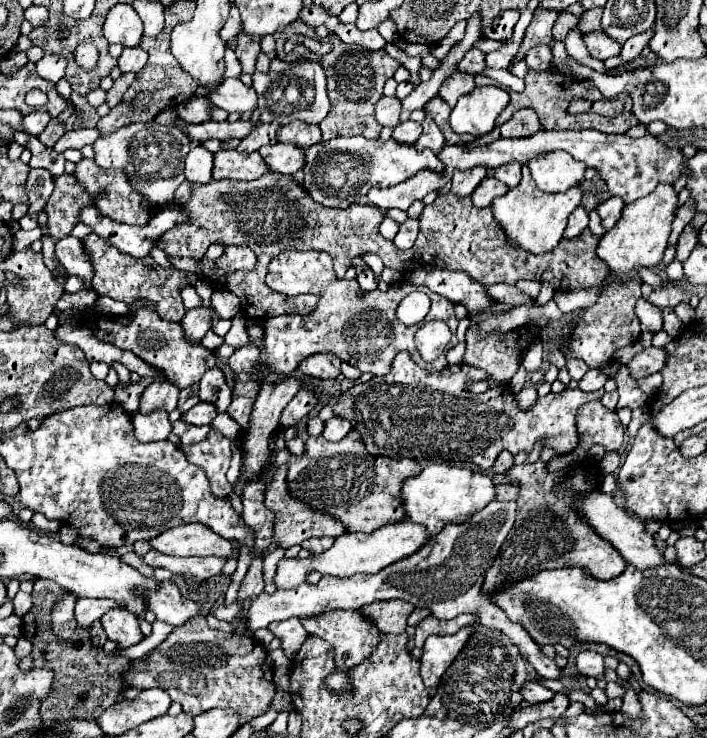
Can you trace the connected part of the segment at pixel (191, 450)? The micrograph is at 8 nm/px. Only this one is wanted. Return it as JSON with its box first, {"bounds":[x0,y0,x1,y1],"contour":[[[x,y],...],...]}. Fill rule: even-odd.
{"bounds":[182,429,232,497],"contour":[[[216,429],[208,433],[208,437],[194,445],[182,445],[184,455],[190,463],[204,469],[210,489],[216,497],[228,497],[232,485],[226,479],[226,471],[230,465],[230,441]]]}

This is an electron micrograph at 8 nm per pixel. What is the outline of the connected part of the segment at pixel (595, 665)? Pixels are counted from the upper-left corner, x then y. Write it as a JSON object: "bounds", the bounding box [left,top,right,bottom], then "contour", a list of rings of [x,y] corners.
{"bounds":[576,650,605,680],"contour":[[[590,650],[582,651],[576,657],[576,664],[578,670],[586,677],[604,680],[605,664],[600,654]]]}

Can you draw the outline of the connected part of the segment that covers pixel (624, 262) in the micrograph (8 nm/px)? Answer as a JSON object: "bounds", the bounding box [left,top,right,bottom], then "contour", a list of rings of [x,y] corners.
{"bounds":[596,185,678,277],"contour":[[[660,185],[656,187],[656,191],[652,191],[652,195],[646,195],[636,203],[624,207],[622,219],[602,235],[596,249],[596,255],[602,261],[606,261],[612,277],[622,277],[642,267],[654,267],[656,263],[662,261],[676,203],[678,203],[678,195],[674,193],[672,185]]]}

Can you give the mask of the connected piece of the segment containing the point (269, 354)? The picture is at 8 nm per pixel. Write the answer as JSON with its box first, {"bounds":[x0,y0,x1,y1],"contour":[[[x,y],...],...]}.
{"bounds":[264,251,448,375],"contour":[[[286,251],[280,253],[278,257],[272,259],[272,263],[268,265],[268,275],[266,275],[266,283],[268,287],[272,287],[278,293],[284,295],[299,295],[303,293],[312,293],[319,296],[318,307],[316,311],[312,311],[312,315],[308,317],[300,317],[300,315],[282,315],[276,319],[268,319],[266,327],[264,327],[264,351],[266,351],[266,369],[274,371],[274,373],[292,373],[298,363],[314,353],[334,353],[338,355],[342,361],[348,361],[350,365],[358,367],[362,373],[372,373],[372,375],[386,375],[388,367],[394,359],[394,355],[398,351],[408,351],[412,355],[412,359],[426,369],[428,373],[438,373],[444,367],[448,367],[446,357],[436,359],[434,363],[426,363],[420,359],[416,347],[414,347],[414,333],[420,325],[406,326],[400,325],[394,311],[398,307],[398,303],[414,289],[414,285],[408,285],[404,281],[390,285],[390,291],[382,293],[382,291],[364,291],[360,289],[358,281],[346,281],[346,279],[338,279],[334,269],[332,269],[332,259],[328,253],[318,253],[318,251]]]}

